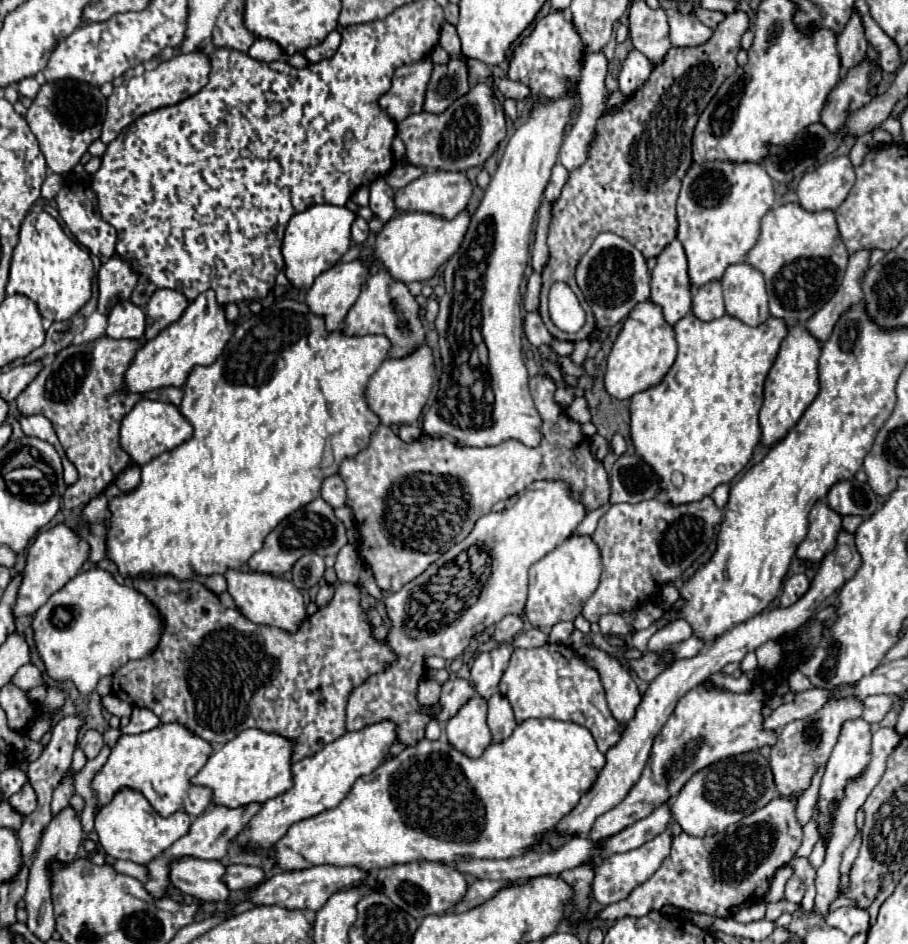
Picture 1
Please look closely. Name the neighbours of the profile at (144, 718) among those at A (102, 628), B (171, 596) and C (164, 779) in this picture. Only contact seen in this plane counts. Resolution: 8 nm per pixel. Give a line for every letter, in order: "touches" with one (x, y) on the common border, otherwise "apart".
A: apart
B: touches (149, 709)
C: touches (142, 731)

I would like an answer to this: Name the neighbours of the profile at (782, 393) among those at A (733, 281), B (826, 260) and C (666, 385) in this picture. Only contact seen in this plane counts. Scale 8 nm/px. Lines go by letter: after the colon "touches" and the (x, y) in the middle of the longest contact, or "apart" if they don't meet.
A: apart
B: touches (796, 322)
C: touches (765, 380)

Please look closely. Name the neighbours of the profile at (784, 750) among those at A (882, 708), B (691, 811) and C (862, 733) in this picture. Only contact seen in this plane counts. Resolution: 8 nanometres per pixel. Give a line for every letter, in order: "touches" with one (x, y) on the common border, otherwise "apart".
A: touches (862, 708)
B: touches (773, 776)
C: touches (838, 735)

